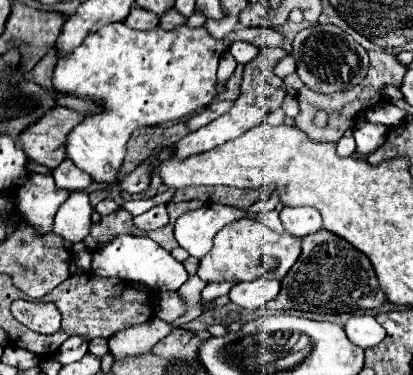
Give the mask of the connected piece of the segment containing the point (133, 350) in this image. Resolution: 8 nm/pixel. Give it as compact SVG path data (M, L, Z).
M159 318L149 320L141 326L131 326L123 332L117 332L109 338L109 350L115 354L115 358L123 356L136 356L149 351L153 344L157 344L161 338L169 336L171 326Z

